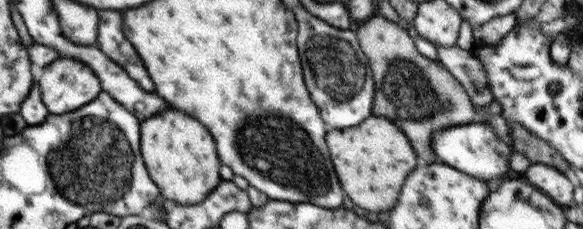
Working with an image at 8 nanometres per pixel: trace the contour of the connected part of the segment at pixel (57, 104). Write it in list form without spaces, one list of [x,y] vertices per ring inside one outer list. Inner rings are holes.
[[[63,58],[43,70],[39,88],[47,110],[53,114],[65,114],[85,107],[101,92],[99,78],[89,66]]]

